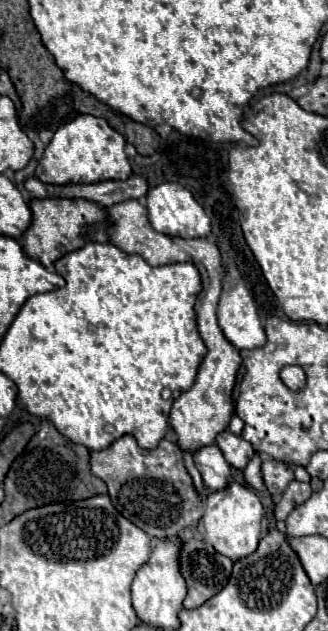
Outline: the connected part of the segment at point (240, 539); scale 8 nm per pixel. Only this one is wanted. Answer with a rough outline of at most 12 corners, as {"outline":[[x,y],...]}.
{"outline":[[230,483],[206,497],[202,537],[238,561],[256,551],[262,503]]}

